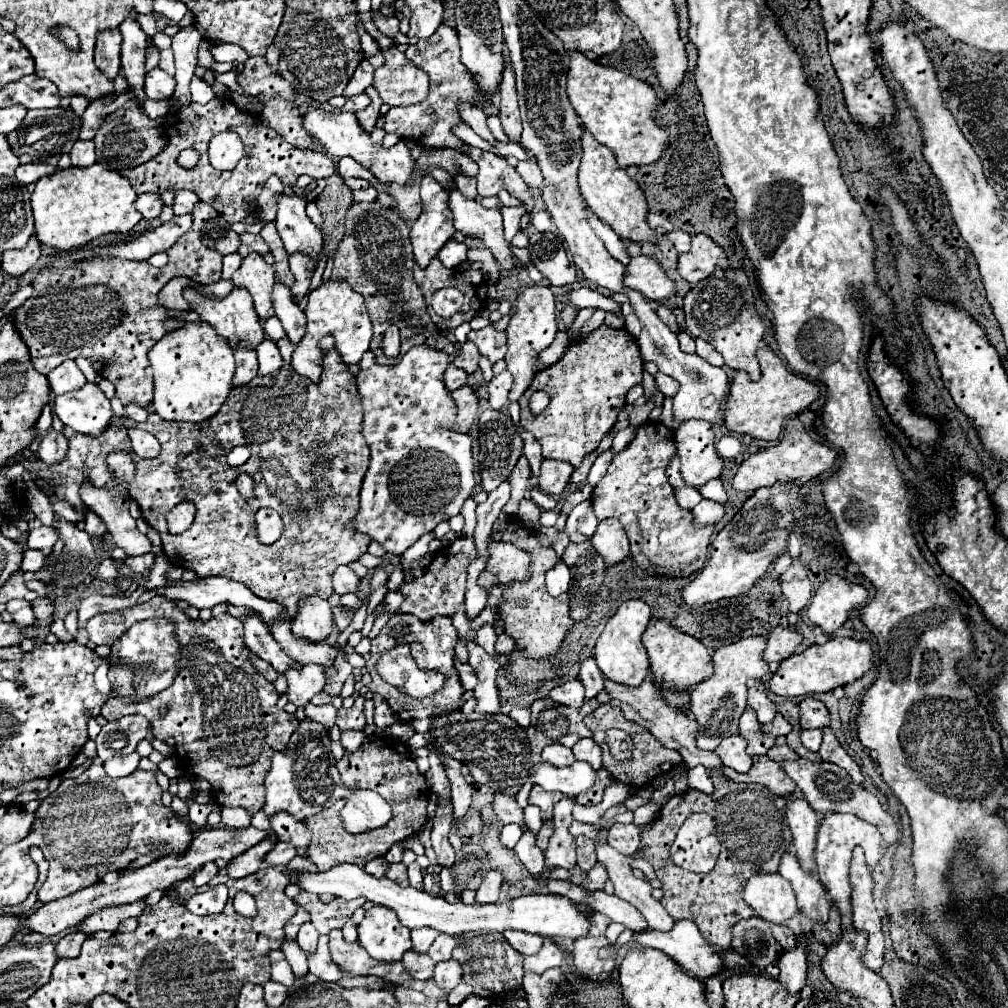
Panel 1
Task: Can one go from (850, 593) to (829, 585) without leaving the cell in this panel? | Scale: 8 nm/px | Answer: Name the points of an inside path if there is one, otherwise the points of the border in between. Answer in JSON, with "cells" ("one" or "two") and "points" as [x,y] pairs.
{"cells":"one","points":[[840,591]]}

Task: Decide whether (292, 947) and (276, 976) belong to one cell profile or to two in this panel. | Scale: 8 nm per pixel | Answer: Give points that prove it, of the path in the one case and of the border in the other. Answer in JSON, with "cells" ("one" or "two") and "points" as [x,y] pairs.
{"cells":"two","points":[[281,949],[281,952],[283,952],[283,954],[285,955],[287,962],[291,965],[293,974],[296,976],[296,979]]}

